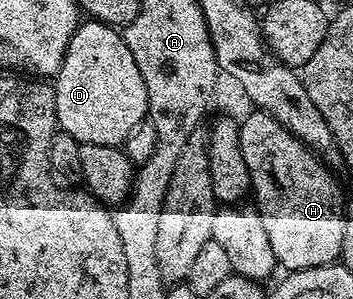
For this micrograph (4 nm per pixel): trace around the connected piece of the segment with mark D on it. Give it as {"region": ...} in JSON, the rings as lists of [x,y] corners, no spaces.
{"region":[[[85,21],[80,24],[70,39],[69,48],[51,86],[57,110],[57,126],[62,132],[77,139],[79,144],[121,147],[127,133],[131,133],[135,125],[146,122],[149,113],[143,73],[139,73],[139,65],[135,65],[135,57],[131,57],[131,49],[127,49],[124,34],[108,23]]]}

